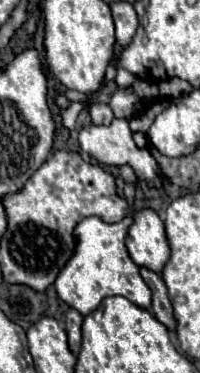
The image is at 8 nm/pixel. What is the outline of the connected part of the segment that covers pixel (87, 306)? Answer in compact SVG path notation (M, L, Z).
M134 185L124 187L124 197L128 201L130 213L116 223L106 223L100 217L86 217L74 227L74 253L70 261L62 267L58 273L54 287L58 297L68 303L72 309L80 311L82 315L94 311L104 297L110 295L122 295L136 303L138 307L148 309L150 307L150 289L140 277L138 265L130 259L126 249L126 235L134 221Z

